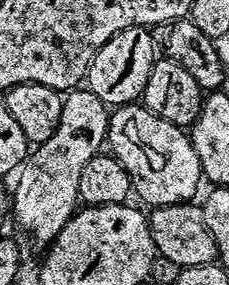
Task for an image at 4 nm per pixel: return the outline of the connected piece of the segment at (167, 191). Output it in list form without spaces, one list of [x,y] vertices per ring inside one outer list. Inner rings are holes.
[[[143,103],[119,105],[109,115],[106,144],[126,170],[133,193],[140,195],[152,208],[187,204],[196,191],[201,191],[202,173],[191,135],[181,125],[166,122],[166,118],[154,114]]]

